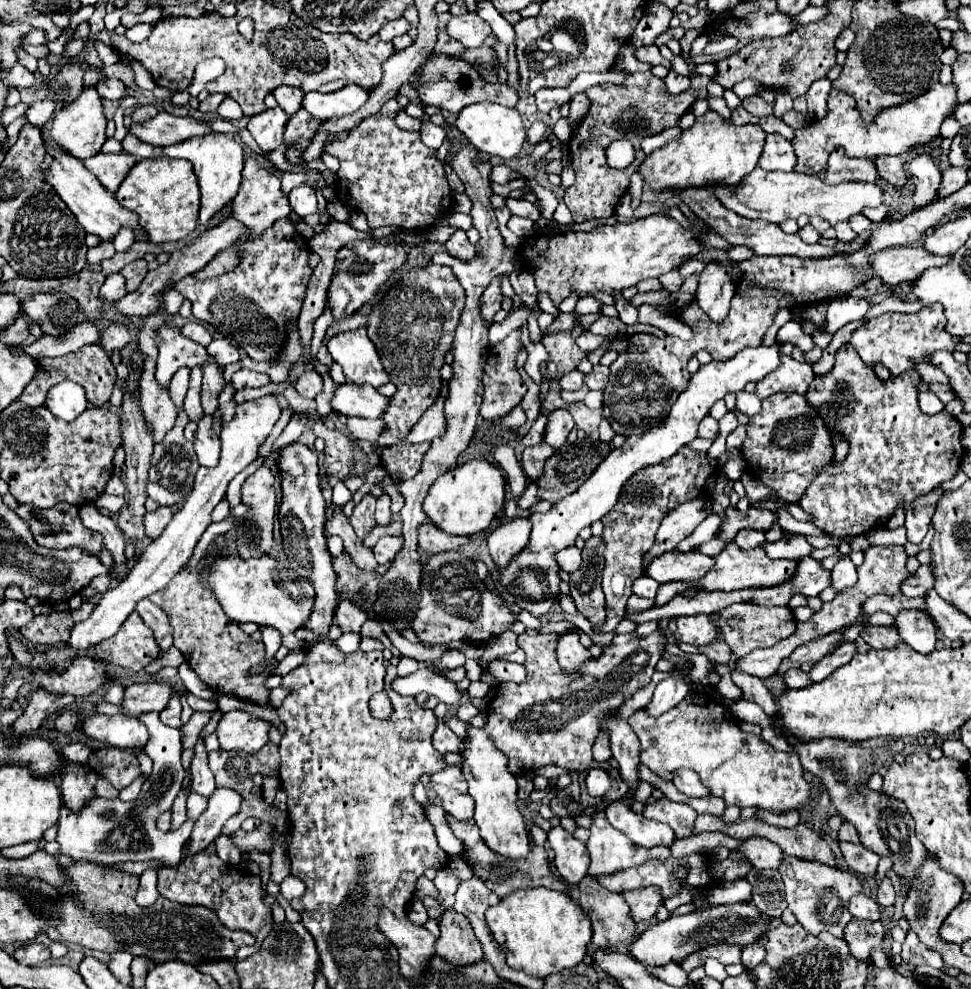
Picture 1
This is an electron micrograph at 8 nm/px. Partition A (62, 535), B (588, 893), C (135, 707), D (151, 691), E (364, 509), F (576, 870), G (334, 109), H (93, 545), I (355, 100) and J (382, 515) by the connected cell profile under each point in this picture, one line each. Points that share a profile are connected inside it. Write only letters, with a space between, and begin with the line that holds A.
A H
B
C D
E
F
G I
J

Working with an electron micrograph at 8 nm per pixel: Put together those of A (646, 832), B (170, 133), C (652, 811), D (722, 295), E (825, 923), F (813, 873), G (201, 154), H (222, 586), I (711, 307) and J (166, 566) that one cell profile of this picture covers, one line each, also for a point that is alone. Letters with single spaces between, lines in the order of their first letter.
A
B
C
D I
E F
G
H
J

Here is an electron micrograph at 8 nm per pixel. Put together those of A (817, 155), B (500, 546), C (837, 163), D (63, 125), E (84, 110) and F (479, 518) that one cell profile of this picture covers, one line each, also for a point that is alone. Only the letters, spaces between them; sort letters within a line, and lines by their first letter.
A
B
C
D E
F

